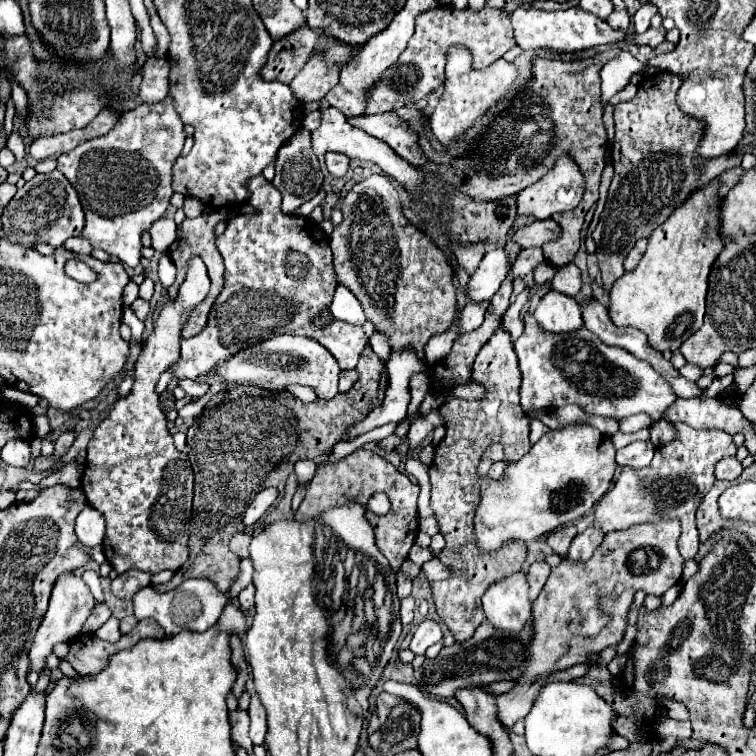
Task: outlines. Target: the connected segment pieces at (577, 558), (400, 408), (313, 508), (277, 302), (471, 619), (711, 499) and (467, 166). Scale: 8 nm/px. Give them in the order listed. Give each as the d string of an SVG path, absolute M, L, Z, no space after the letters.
M586 528L582 534L578 534L572 544L570 544L570 550L566 554L566 560L570 562L586 562L592 552L600 546L604 534L602 530L596 530L596 528Z
M404 348L400 352L390 352L390 358L386 362L388 370L388 388L384 402L374 408L364 422L358 422L348 430L350 440L384 424L398 424L406 418L406 408L410 404L410 378L416 372L424 372L426 364L422 358L412 352L412 348Z
M360 448L348 454L346 458L332 462L330 466L320 466L294 516L296 520L312 520L320 516L324 508L340 506L346 502L358 502L366 506L370 496L376 492L384 492L388 496L390 512L386 516L376 516L374 512L366 510L366 520L374 528L374 538L376 538L376 546L380 548L380 552L388 558L392 568L400 568L400 564L406 560L406 554L412 548L416 534L418 534L418 492L420 488L418 484L410 482L406 474L400 474L390 462L386 462L374 452Z
M264 176L252 178L248 188L248 204L258 208L258 212L230 218L226 232L218 236L216 246L226 264L224 290L212 306L208 326L198 336L182 340L180 360L170 368L172 374L176 378L196 380L206 372L214 372L216 364L222 364L222 360L228 360L228 356L234 356L240 348L278 334L314 338L330 350L342 370L356 368L360 352L368 342L364 328L340 320L332 320L322 328L314 326L322 310L328 310L332 304L336 290L328 236L310 218L282 214L282 196Z
M500 326L498 332L484 344L484 348L480 348L474 360L472 382L482 384L488 390L488 396L472 402L452 398L438 408L446 420L446 436L436 446L434 462L430 466L430 482L432 482L430 508L438 520L440 534L446 540L446 546L438 554L438 558L442 564L450 568L454 578L454 582L446 580L430 582L430 590L436 612L440 620L452 630L456 642L470 640L474 636L474 630L486 620L480 602L484 588L500 580L502 574L520 572L522 562L526 558L524 542L508 542L492 554L480 554L472 534L472 518L476 512L476 504L480 500L480 480L476 474L476 464L480 462L484 450L490 444L500 442L510 460L522 458L530 450L528 440L530 420L524 416L520 408L520 394L518 394L522 376L518 370L518 360L512 348L510 334L508 330L504 330L504 326Z
M714 482L714 486L710 488L710 492L704 496L698 512L696 512L696 524L698 524L698 530L700 530L700 540L704 542L712 532L724 528L724 526L730 526L732 522L730 520L724 520L718 512L718 506L716 506L716 500L718 496L734 482Z
M620 48L596 52L592 58L582 60L550 60L532 58L532 80L512 98L506 98L494 114L486 116L476 138L468 138L462 146L450 148L450 162L430 162L418 146L418 132L398 118L394 112L350 118L348 122L362 128L370 136L386 142L400 158L412 166L434 172L448 184L456 186L464 194L482 202L496 202L506 196L514 196L520 188L538 182L560 156L570 156L586 182L582 202L572 212L558 212L552 216L560 224L560 240L544 244L544 258L554 268L566 266L574 260L580 248L580 228L584 214L598 200L600 172L604 168L606 152L606 128L602 128L602 102L600 102L600 68L606 60L616 56Z

